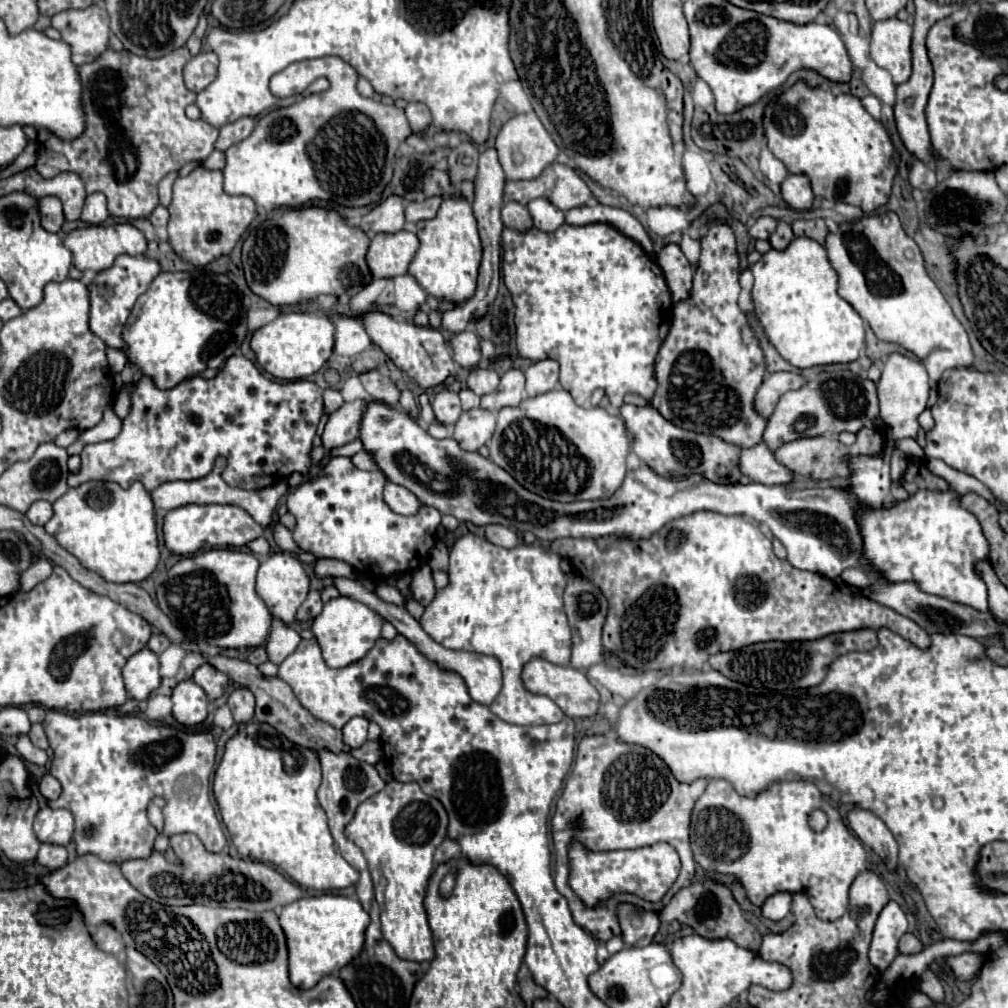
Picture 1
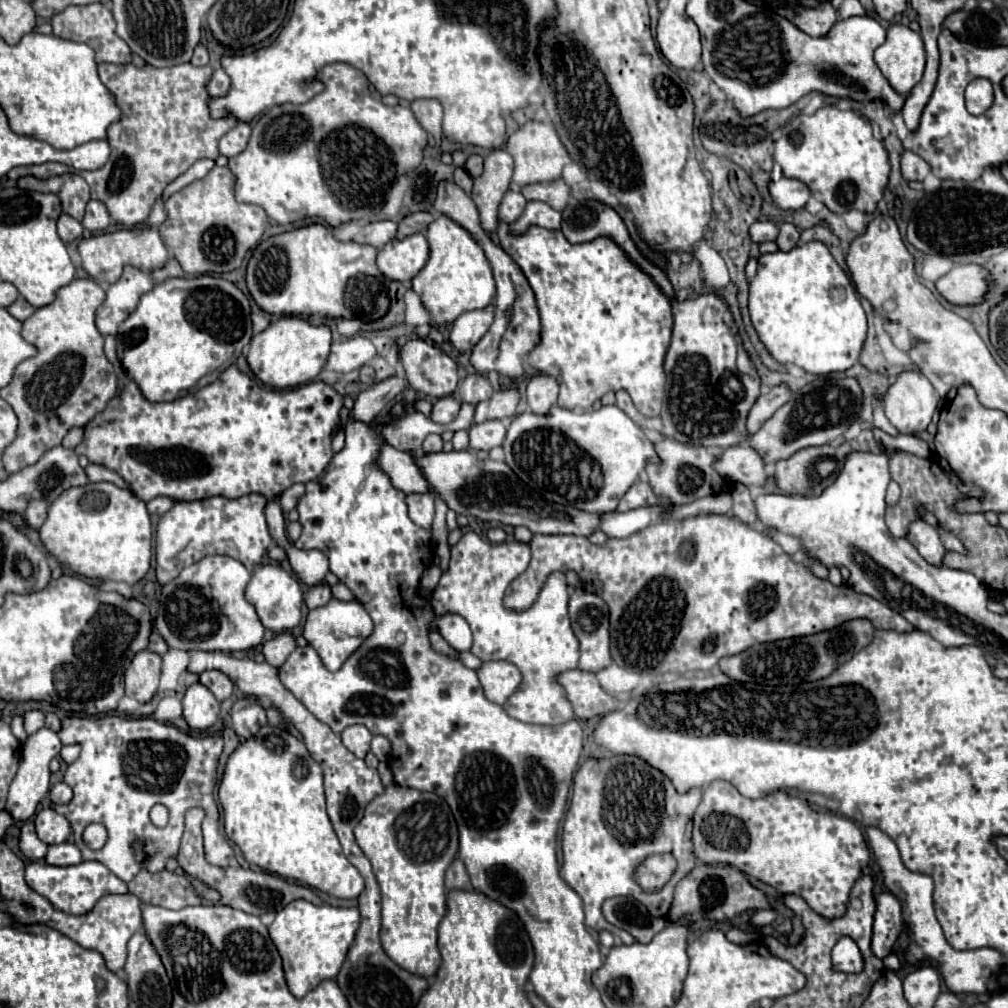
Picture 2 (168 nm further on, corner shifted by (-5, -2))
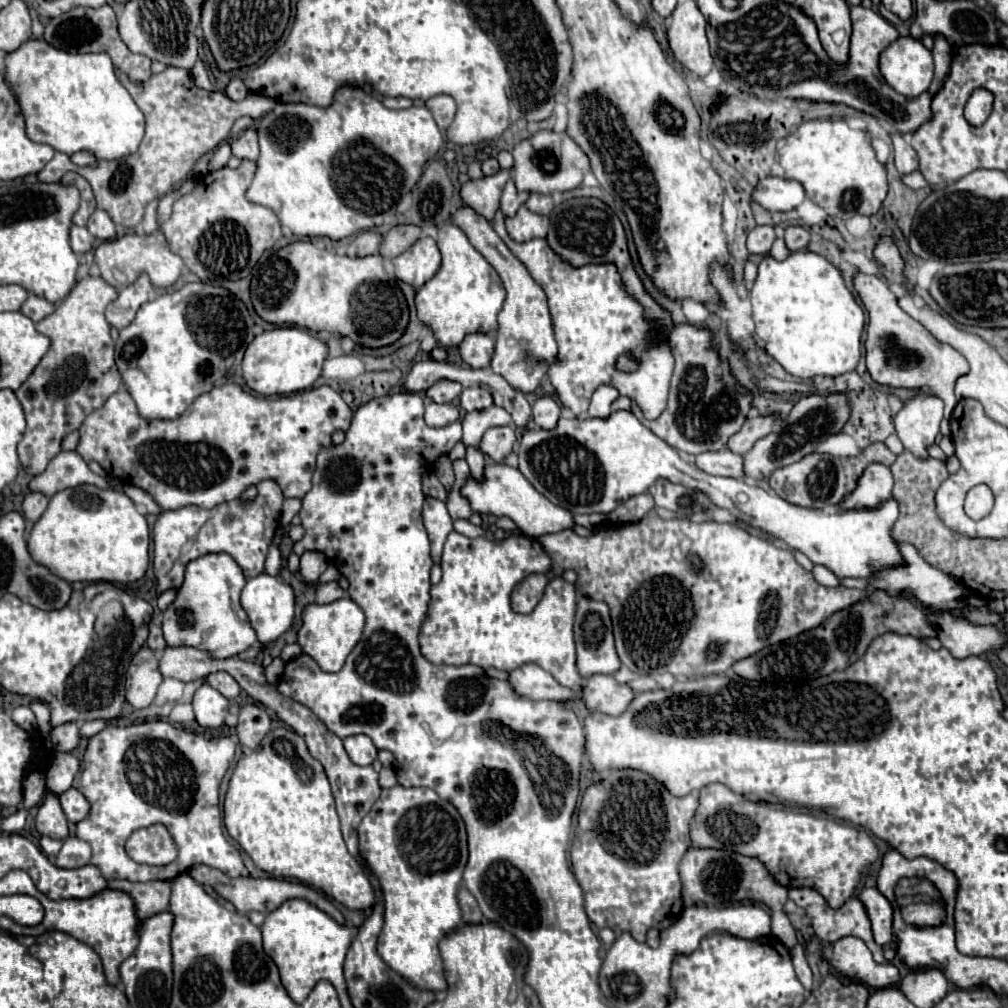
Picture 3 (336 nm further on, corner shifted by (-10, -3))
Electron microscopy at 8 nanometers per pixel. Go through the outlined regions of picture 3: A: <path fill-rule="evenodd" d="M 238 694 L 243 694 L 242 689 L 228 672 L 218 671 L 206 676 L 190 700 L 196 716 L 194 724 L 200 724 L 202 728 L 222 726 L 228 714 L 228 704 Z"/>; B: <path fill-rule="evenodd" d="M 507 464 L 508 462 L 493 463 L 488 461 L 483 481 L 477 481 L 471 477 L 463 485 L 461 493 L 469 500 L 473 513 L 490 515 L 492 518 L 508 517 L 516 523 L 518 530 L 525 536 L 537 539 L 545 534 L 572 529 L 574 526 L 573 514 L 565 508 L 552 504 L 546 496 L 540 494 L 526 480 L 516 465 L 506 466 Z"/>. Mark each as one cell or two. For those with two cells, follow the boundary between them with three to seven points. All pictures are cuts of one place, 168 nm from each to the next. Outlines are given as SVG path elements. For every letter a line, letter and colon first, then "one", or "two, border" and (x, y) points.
A: two, border (204, 681), (215, 687), (230, 701)
B: one

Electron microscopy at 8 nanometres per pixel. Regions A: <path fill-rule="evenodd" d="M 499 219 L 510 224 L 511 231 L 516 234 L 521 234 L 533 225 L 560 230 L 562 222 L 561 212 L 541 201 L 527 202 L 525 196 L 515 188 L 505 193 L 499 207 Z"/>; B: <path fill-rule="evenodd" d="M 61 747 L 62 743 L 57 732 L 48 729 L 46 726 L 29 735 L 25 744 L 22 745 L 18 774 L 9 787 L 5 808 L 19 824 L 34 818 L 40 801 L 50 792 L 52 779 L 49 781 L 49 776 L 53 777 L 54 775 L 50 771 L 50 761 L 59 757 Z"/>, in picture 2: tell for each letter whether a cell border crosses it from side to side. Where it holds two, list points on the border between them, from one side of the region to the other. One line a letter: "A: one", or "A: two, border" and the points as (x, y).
A: two, border (527, 202), (522, 213), (510, 224)
B: one

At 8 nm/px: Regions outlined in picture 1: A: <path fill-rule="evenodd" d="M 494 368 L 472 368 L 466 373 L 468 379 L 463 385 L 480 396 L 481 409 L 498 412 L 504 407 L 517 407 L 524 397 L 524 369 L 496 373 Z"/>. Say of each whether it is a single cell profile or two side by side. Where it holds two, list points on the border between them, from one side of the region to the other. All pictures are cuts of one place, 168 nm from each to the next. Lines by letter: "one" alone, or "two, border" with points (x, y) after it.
A: two, border (500, 373), (494, 390), (487, 392), (481, 398)

